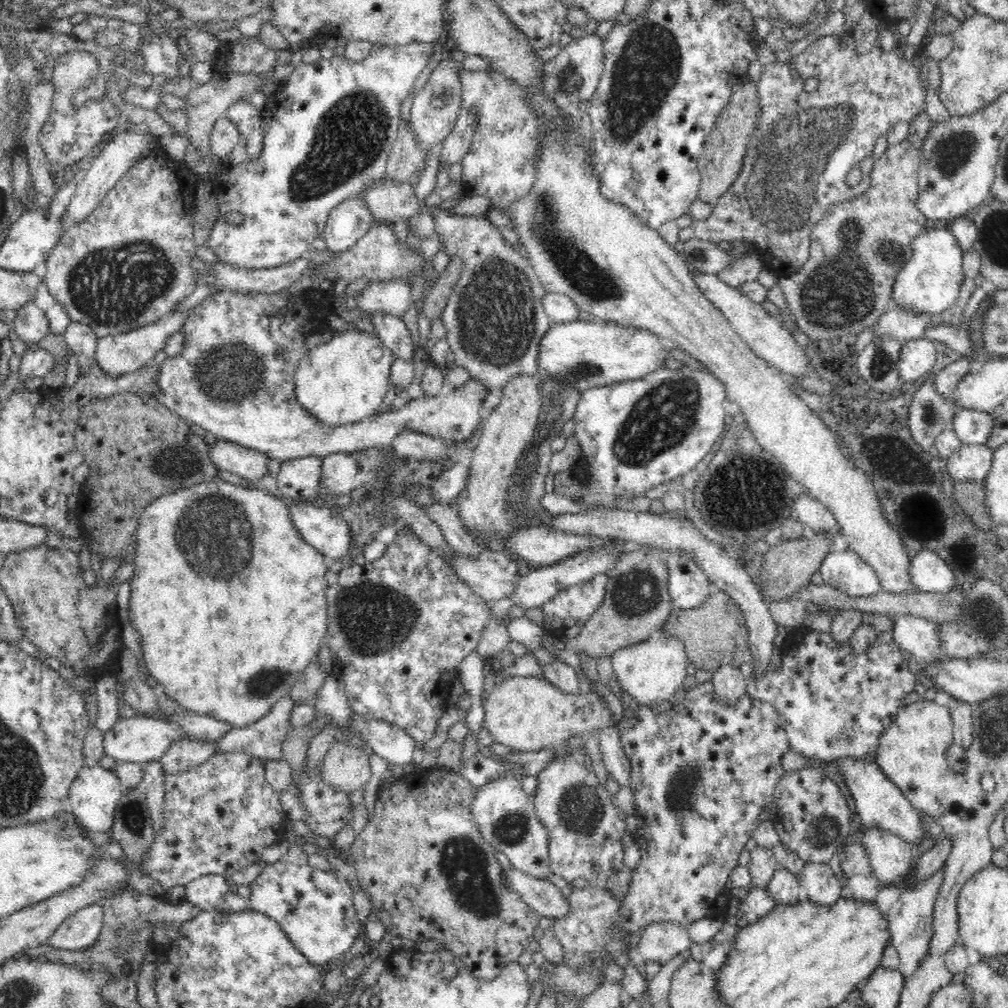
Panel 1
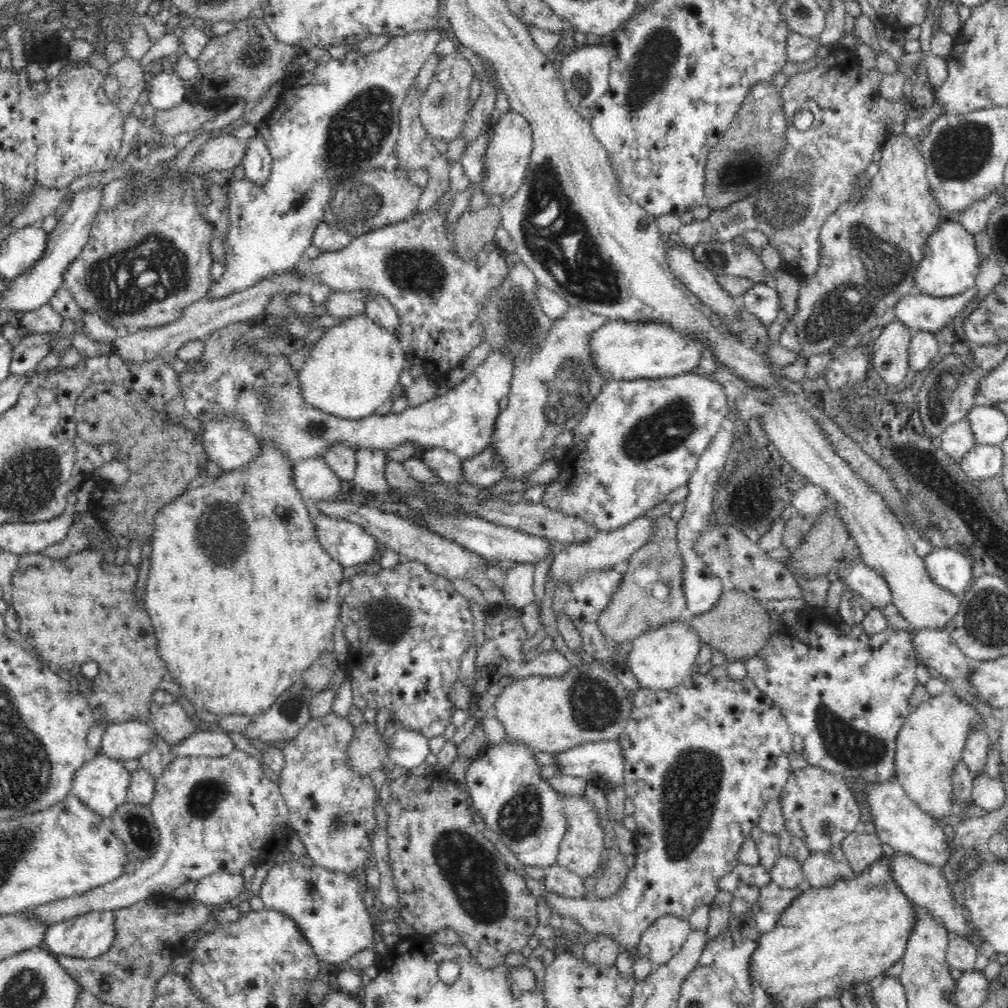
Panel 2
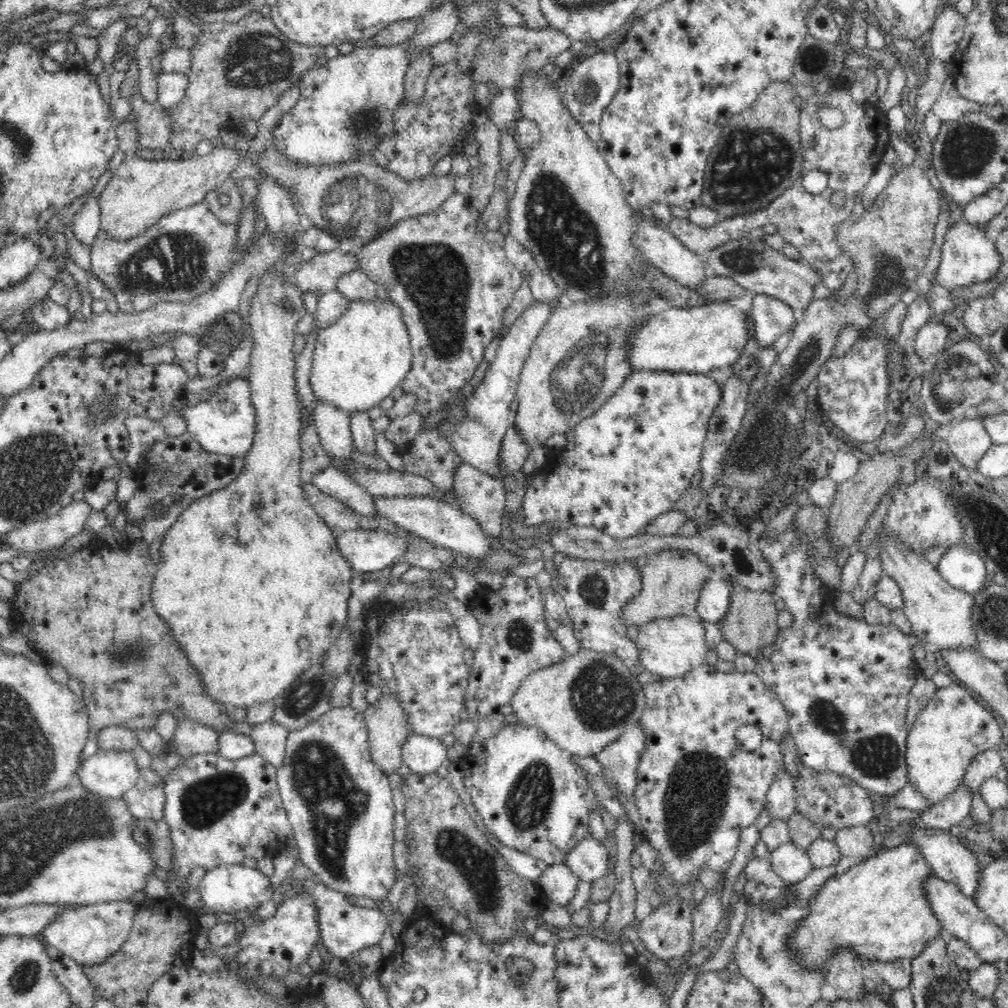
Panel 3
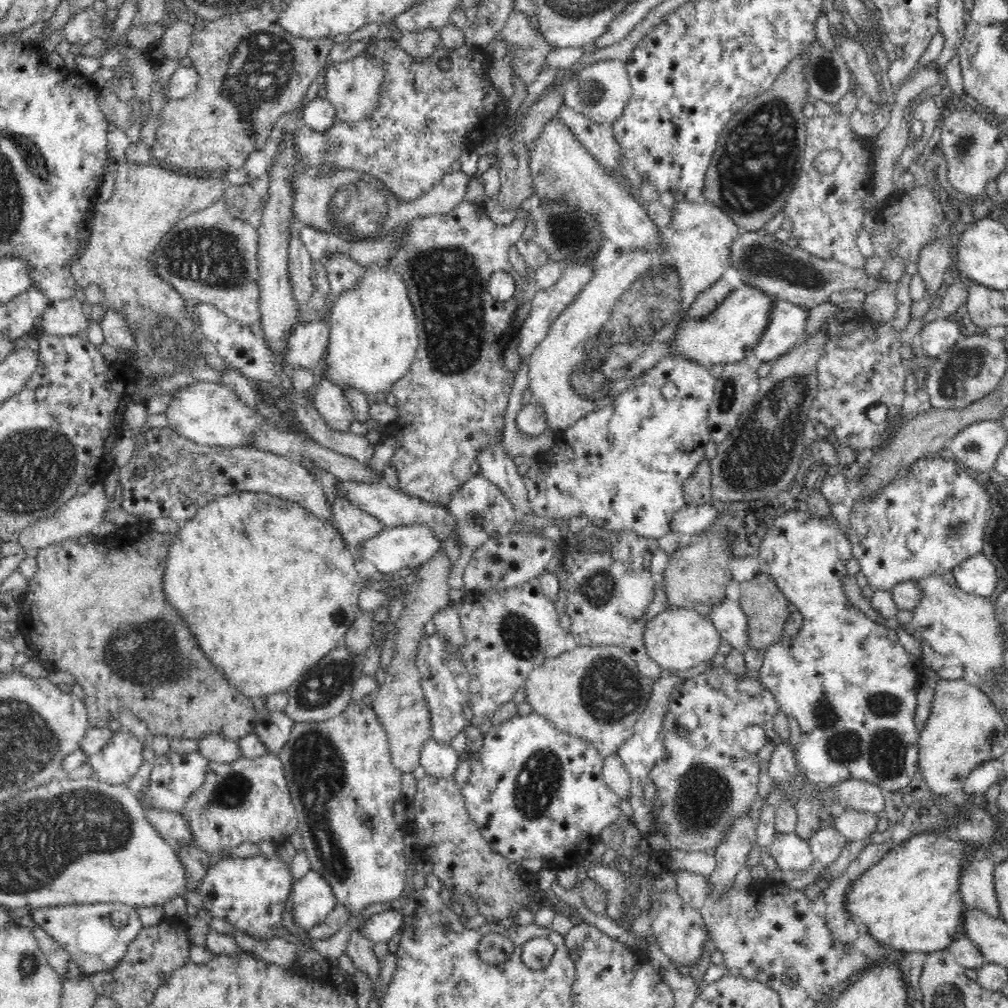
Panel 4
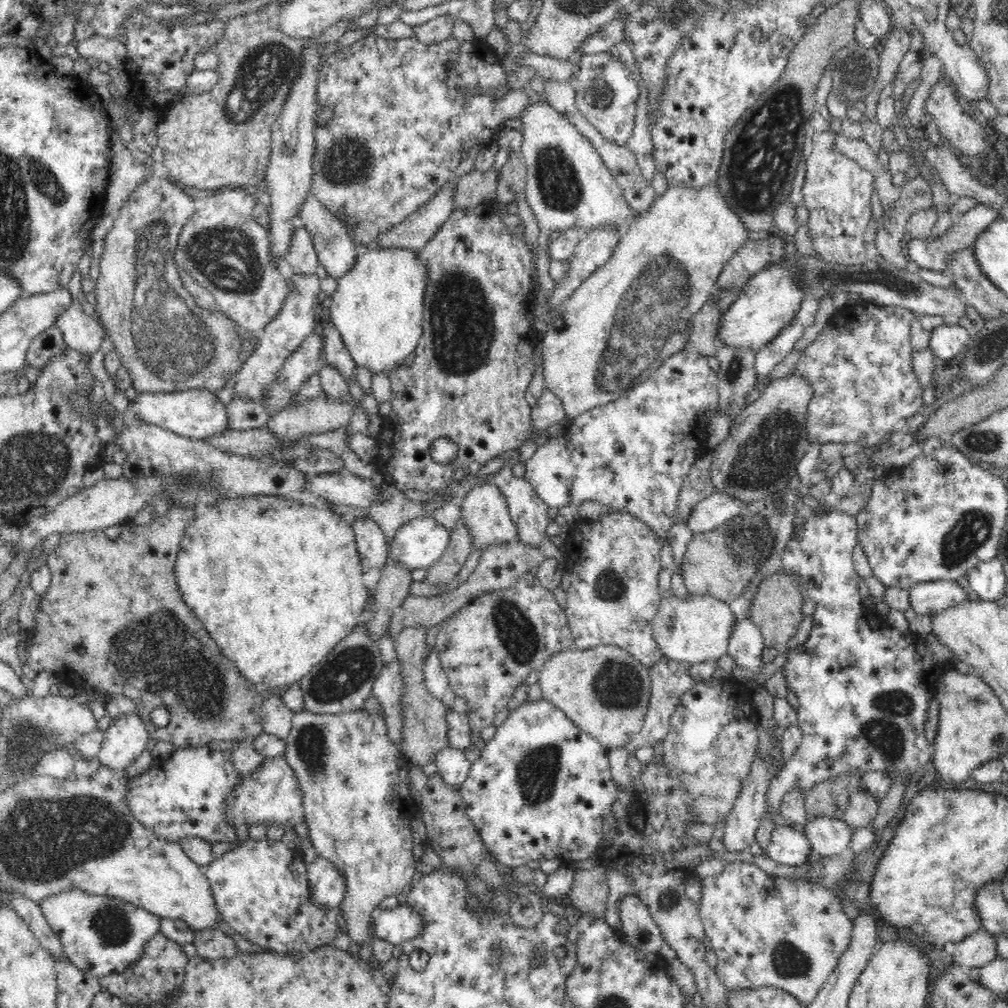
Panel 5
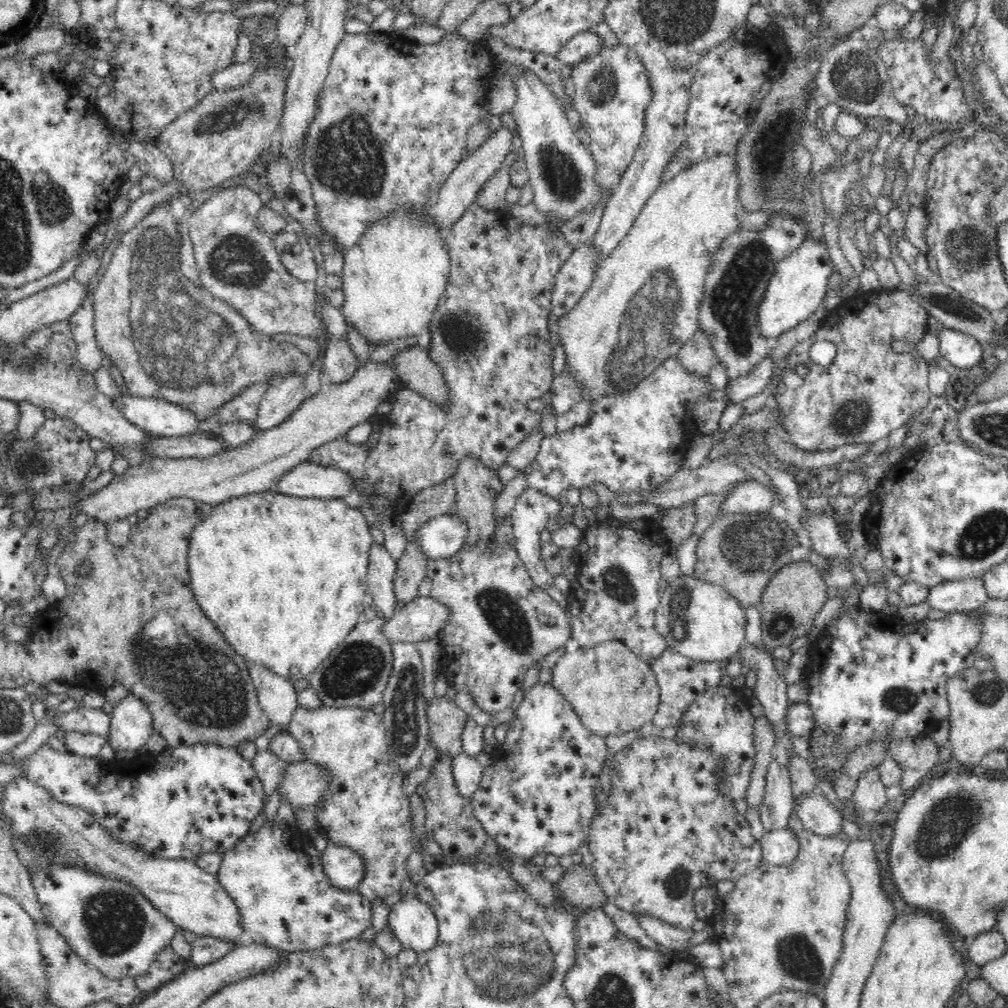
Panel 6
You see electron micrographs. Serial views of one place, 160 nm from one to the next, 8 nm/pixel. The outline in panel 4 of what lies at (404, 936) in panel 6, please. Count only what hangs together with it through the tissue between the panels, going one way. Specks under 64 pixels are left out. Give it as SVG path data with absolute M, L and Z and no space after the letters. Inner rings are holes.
M389 909L381 914L366 918L362 933L374 943L388 943L391 937L403 927L404 916L401 911Z

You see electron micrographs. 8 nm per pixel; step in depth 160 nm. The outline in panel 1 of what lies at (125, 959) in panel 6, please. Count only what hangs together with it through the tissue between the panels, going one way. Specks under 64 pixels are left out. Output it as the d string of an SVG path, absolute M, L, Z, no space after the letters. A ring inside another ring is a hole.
M100 903L82 907L54 932L49 939L53 948L82 952L88 950L104 928L104 911Z

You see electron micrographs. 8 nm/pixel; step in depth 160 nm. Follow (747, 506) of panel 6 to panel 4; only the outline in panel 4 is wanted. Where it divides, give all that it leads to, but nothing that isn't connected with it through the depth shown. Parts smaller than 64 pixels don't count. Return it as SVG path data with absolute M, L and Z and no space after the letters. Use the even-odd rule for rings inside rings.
M708 502L706 505L685 505L673 516L670 530L681 533L687 539L694 534L704 534L712 529L718 513L711 502Z

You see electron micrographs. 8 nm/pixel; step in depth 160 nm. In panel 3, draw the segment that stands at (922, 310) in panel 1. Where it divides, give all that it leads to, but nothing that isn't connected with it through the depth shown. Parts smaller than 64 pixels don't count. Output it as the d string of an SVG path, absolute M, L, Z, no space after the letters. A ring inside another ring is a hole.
M964 220L953 221L944 236L941 248L941 262L936 274L930 275L934 289L947 293L956 288L975 285L990 280L1001 265L1001 256L996 242L986 237L984 228L966 223Z

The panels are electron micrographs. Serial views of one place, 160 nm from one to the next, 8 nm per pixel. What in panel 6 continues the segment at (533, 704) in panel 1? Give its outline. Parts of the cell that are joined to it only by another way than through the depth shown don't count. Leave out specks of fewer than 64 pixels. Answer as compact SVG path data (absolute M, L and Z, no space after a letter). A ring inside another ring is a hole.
M603 642L595 647L581 647L575 652L566 651L552 668L551 685L559 690L577 712L583 726L593 736L618 736L640 730L648 720L653 720L659 703L659 688L650 663L638 658L621 642Z

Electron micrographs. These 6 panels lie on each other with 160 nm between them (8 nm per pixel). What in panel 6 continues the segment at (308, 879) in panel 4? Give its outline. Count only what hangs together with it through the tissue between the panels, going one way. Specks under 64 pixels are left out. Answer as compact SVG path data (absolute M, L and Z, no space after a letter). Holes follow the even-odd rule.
M330 844L321 854L325 876L340 890L355 890L365 876L365 862L351 848Z

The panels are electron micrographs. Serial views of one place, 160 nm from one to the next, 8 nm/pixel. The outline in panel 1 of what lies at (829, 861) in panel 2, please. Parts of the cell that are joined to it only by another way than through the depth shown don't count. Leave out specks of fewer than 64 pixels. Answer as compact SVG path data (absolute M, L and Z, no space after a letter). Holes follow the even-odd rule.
M828 863L805 864L798 875L803 897L822 906L832 906L840 898L842 886Z

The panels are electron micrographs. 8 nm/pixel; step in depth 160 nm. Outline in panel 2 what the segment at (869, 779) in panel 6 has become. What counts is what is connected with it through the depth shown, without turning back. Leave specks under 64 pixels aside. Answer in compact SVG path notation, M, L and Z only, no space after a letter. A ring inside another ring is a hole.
M862 830L850 833L841 844L844 857L856 874L862 873L874 862L883 858L882 841L877 833L868 834Z

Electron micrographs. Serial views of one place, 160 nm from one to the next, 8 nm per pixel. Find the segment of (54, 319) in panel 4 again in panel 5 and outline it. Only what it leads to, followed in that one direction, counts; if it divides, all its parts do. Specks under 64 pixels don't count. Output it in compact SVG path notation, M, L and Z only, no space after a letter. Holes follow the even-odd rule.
M78 270L72 274L72 280L68 282L72 302L60 316L57 316L55 325L62 331L63 339L68 347L91 356L99 348L106 348L102 342L104 329L100 327L101 323L98 318L88 316L84 312L82 302L78 299L80 290L81 274Z

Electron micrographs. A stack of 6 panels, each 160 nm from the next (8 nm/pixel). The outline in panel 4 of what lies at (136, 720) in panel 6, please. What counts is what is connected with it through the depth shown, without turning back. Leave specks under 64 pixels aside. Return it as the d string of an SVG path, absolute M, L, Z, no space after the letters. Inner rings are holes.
M120 727L102 750L87 757L92 767L91 776L112 786L127 784L143 763L142 750L145 744L128 729Z

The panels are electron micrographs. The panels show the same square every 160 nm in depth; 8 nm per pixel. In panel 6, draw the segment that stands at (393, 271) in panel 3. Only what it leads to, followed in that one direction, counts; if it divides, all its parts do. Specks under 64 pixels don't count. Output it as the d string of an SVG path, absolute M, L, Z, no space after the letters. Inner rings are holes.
M475 202L470 205L464 214L452 224L443 233L444 240L446 240L446 251L448 251L451 265L450 276L446 290L444 294L439 298L437 307L435 308L432 320L429 322L428 330L431 334L430 347L427 348L430 358L441 368L442 376L446 386L449 386L448 393L449 405L447 407L440 407L440 405L434 404L429 401L424 395L408 388L406 384L400 384L396 389L396 392L390 397L392 404L392 410L384 416L378 417L378 445L373 450L364 446L358 446L348 443L345 436L340 436L332 442L322 444L319 448L316 448L311 452L309 456L310 463L317 463L318 465L338 468L343 472L346 472L355 484L356 490L365 488L368 493L372 509L378 516L382 514L384 510L391 506L391 503L401 496L414 497L417 492L422 489L432 488L432 486L438 485L442 481L449 480L457 474L459 463L463 458L476 457L480 458L482 465L490 469L499 470L505 464L505 460L509 457L510 452L521 444L527 437L535 434L536 428L540 425L541 410L533 411L528 407L528 400L542 397L546 392L550 392L553 383L552 376L552 359L554 350L550 347L550 330L548 329L548 318L551 314L552 305L551 298L555 285L555 276L558 271L561 270L561 266L570 258L573 253L574 247L570 247L570 243L566 243L566 238L561 232L560 225L558 224L558 234L553 234L548 225L541 224L531 226L525 224L522 221L516 221L511 219L506 220L502 218L498 211L490 211L478 206Z

